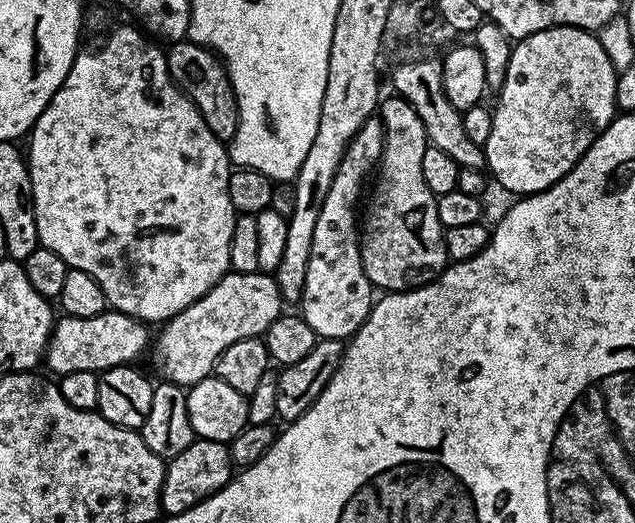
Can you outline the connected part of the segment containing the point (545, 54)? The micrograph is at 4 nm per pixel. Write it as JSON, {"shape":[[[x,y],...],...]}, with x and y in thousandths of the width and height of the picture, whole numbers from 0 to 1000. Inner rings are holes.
{"shape":[[[866,52],[852,63],[839,63],[833,71],[816,76],[806,88],[802,109],[800,138],[795,140],[792,164],[783,174],[786,191],[776,197],[773,222],[776,224],[776,249],[770,252],[770,270],[759,275],[761,302],[765,325],[772,340],[780,342],[798,365],[806,365],[806,375],[822,377],[825,373],[844,373],[847,365],[865,361],[880,342],[888,342],[902,321],[906,310],[924,291],[928,277],[959,241],[962,229],[972,218],[969,201],[969,155],[972,138],[954,107],[953,96],[946,90],[942,65],[929,59],[918,59],[913,52]]]}

